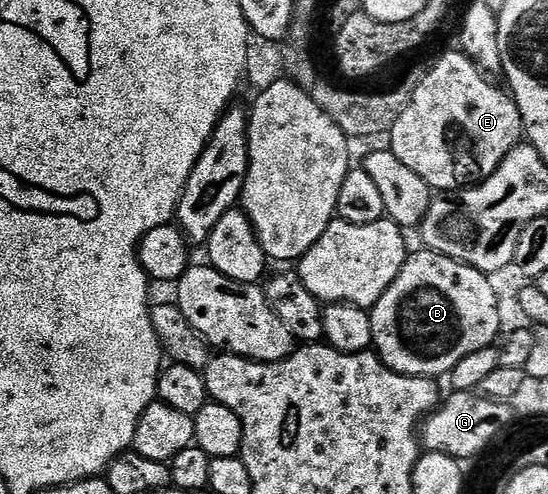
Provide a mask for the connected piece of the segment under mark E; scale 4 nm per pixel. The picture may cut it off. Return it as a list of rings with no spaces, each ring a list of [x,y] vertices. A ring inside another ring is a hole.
[[[460,51],[454,53],[446,53],[434,66],[429,70],[425,70],[422,81],[416,87],[416,91],[412,95],[412,99],[408,103],[408,107],[404,107],[404,111],[400,115],[400,119],[396,119],[396,123],[390,129],[388,134],[388,148],[391,153],[396,155],[396,159],[400,159],[400,163],[404,163],[404,167],[408,167],[408,171],[416,171],[416,175],[420,175],[420,179],[424,179],[424,183],[430,185],[434,191],[461,191],[469,189],[472,185],[479,185],[485,181],[487,177],[491,177],[496,171],[496,167],[500,167],[500,163],[504,158],[517,147],[523,140],[524,130],[522,128],[522,116],[516,107],[513,97],[505,88],[497,89],[493,85],[491,78],[482,70],[476,67],[476,63],[472,63],[472,59],[468,59]]]

